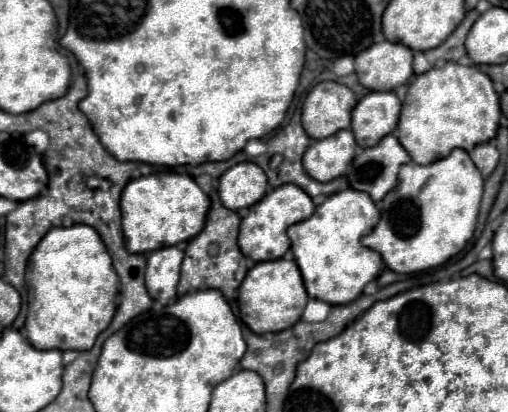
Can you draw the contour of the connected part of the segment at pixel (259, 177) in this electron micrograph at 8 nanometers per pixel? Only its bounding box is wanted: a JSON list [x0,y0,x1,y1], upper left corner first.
[218,161,266,211]

